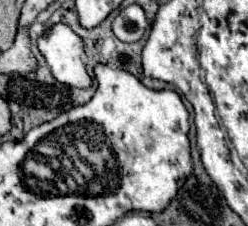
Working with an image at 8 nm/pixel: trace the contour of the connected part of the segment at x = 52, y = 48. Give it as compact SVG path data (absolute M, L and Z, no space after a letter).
M64 23L52 25L40 39L38 49L46 59L56 81L70 87L90 87L92 79L86 73L82 55L82 39Z

